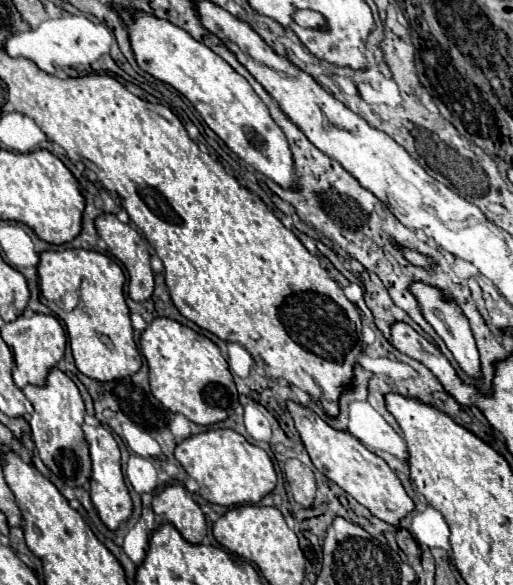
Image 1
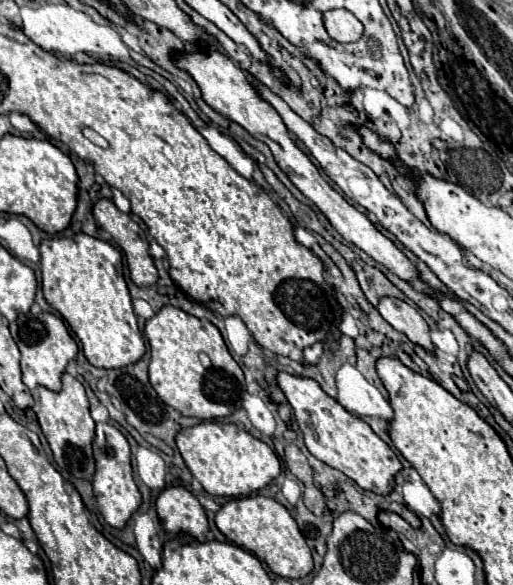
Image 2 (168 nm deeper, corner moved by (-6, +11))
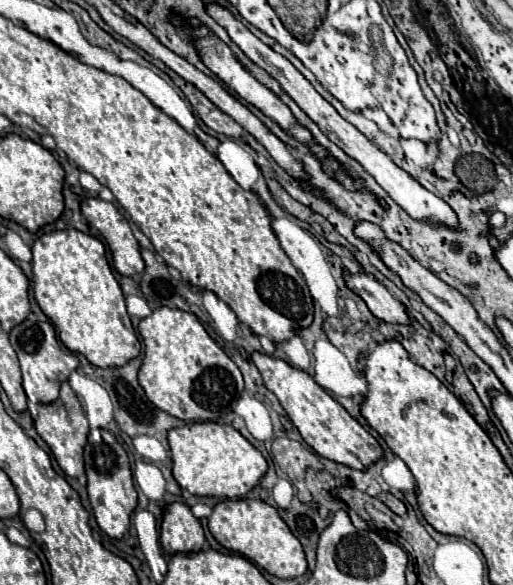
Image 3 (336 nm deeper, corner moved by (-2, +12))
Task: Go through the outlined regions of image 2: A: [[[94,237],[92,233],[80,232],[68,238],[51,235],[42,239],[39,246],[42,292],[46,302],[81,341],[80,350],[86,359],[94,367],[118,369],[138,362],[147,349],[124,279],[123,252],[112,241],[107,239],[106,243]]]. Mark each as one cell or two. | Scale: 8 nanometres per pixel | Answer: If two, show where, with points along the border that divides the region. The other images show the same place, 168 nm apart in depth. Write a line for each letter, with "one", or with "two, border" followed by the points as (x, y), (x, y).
A: one

